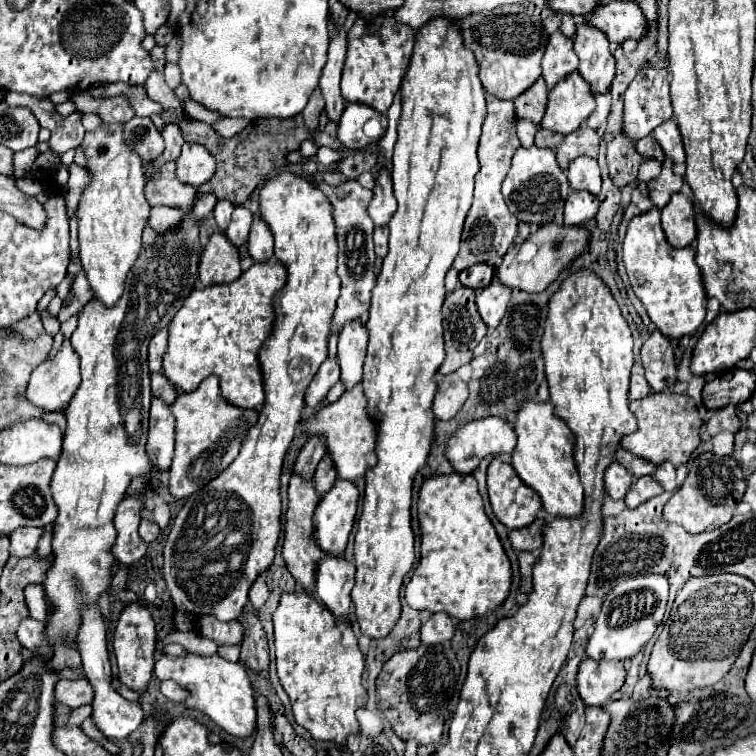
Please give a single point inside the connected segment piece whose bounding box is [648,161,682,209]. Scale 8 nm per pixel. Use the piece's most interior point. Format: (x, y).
(660, 189)

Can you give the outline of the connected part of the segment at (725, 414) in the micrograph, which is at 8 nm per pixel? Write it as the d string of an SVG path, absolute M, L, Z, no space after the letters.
M724 407L724 409L714 411L714 413L710 415L708 423L706 423L706 429L708 429L710 435L716 435L716 433L720 433L720 431L736 433L740 427L742 427L742 423L740 423L734 407Z

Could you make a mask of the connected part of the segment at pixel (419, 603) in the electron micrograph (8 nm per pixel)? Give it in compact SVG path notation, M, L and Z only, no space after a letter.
M448 473L448 475L428 477L418 491L418 519L420 519L420 533L422 533L420 563L410 577L410 583L406 585L406 601L410 607L418 611L426 609L430 613L436 613L420 627L420 637L424 645L438 645L452 639L454 635L452 617L460 621L472 619L476 617L476 613L484 615L486 611L504 603L512 583L512 569L504 553L504 547L500 547L496 529L492 527L490 519L484 513L484 501L478 493L476 479L472 475Z

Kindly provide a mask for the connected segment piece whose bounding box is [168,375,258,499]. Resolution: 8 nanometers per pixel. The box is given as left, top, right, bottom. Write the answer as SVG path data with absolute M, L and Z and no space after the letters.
M212 375L200 383L192 393L182 393L172 405L176 417L176 453L170 469L168 491L174 499L186 499L194 491L202 489L228 467L238 451L244 433L256 423L258 413L254 409L240 409L226 403L220 395L218 379Z

